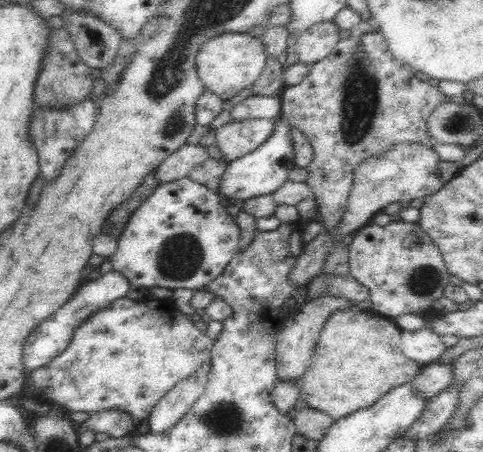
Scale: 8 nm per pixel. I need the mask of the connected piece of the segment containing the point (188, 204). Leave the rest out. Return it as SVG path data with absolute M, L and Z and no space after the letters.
M187 176L172 182L162 182L134 211L118 237L117 252L110 256L113 270L122 274L133 288L165 288L198 292L223 276L228 263L239 252L240 227L234 216L220 204L219 193L190 180Z

